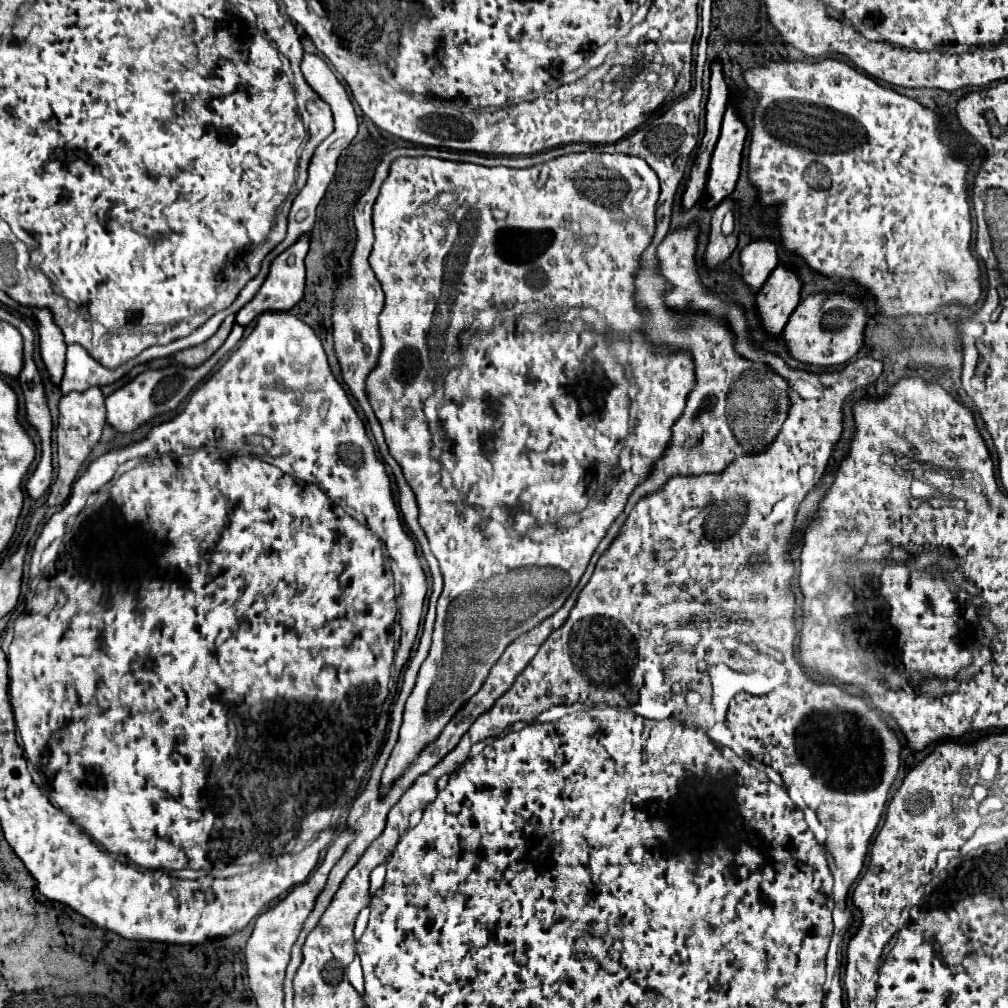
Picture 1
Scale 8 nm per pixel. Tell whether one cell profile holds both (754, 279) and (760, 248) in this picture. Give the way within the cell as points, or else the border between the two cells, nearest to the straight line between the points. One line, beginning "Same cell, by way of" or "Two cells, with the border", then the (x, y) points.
Same cell, by way of (759, 264)

